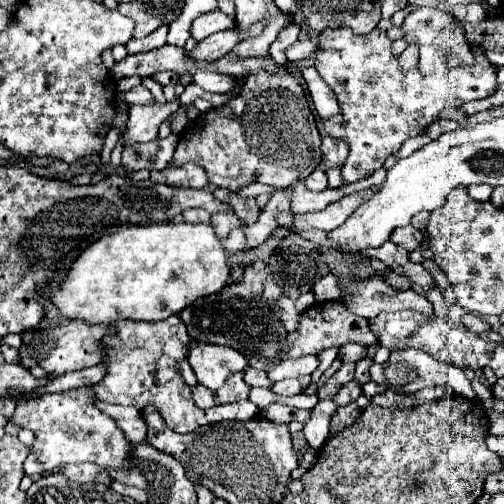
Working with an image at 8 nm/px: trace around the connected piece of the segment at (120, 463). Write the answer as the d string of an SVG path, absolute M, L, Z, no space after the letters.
M78 387L64 393L8 393L6 397L16 399L16 411L10 421L22 429L30 429L36 435L30 455L24 461L24 473L36 475L52 471L62 463L96 463L104 469L128 469L128 457L132 443L116 427L116 421L104 415L94 405L92 387Z

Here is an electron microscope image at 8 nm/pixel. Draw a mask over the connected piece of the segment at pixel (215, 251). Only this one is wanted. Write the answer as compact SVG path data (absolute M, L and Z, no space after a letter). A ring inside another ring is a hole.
M150 223L102 235L98 241L94 241L94 245L88 245L76 257L74 265L70 265L70 273L66 273L58 291L54 291L48 299L64 317L82 319L90 325L110 325L122 319L162 321L174 313L180 313L200 297L220 293L226 287L228 275L228 253L224 251L222 239L218 239L212 225Z

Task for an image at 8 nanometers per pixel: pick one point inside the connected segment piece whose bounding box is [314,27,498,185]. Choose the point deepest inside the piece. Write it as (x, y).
(380, 107)

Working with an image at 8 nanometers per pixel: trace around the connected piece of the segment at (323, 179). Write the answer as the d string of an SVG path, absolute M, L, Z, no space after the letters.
M316 169L310 177L306 177L306 179L304 179L304 183L306 183L306 187L308 187L310 191L324 191L324 189L328 187L328 177L326 177L326 171Z

